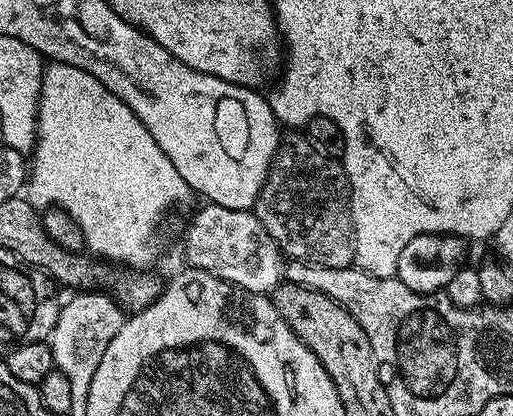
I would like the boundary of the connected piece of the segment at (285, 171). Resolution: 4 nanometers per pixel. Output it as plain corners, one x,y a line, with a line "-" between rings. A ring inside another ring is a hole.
303,133
283,135
254,213
289,259
322,268
353,265
352,204
344,163
319,154

